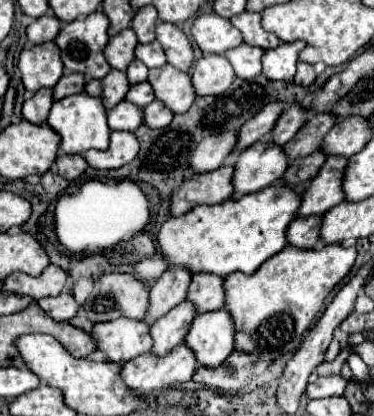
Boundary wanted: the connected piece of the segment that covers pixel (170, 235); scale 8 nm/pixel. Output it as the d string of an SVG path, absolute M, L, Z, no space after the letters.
M268 185L258 193L248 193L218 205L198 205L182 217L168 219L158 233L158 241L170 265L184 265L192 273L206 271L222 277L234 271L254 273L268 257L288 245L286 229L298 217L300 203L302 189Z

